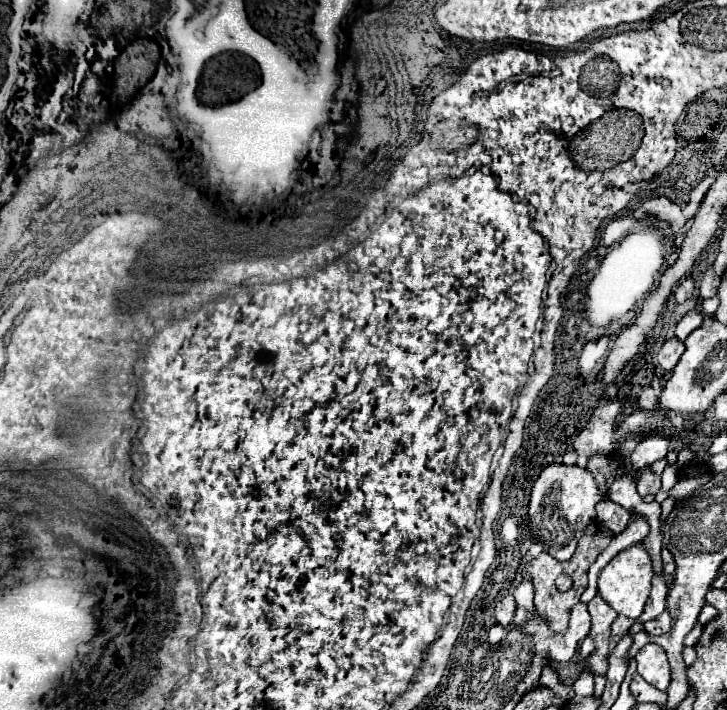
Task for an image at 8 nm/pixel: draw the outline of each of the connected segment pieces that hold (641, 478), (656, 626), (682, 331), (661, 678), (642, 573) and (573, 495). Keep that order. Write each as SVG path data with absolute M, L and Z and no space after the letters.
M642 468L638 472L638 494L646 496L646 494L656 494L660 490L660 476L650 472L650 468Z
M666 610L658 618L644 622L644 630L648 634L666 634L666 630L670 630L670 622L672 622L672 618L670 618L670 612Z
M692 310L692 312L688 312L680 322L678 322L678 326L676 326L676 332L674 332L674 336L682 342L692 330L696 330L700 324L702 324L702 320L704 320L704 316L698 312L698 310Z
M646 644L638 654L638 674L658 690L666 690L670 684L670 670L666 652L658 644Z
M634 544L626 550L622 550L616 558L612 558L606 568L598 576L598 596L606 600L620 616L638 618L644 610L646 598L650 594L650 578L652 578L652 562L644 550L642 544Z
M550 464L540 472L538 480L532 486L528 504L528 528L534 540L542 544L550 556L564 562L574 554L582 530L586 530L586 526L596 518L594 506L600 500L602 492L598 490L594 476L588 470L578 468L576 464Z

